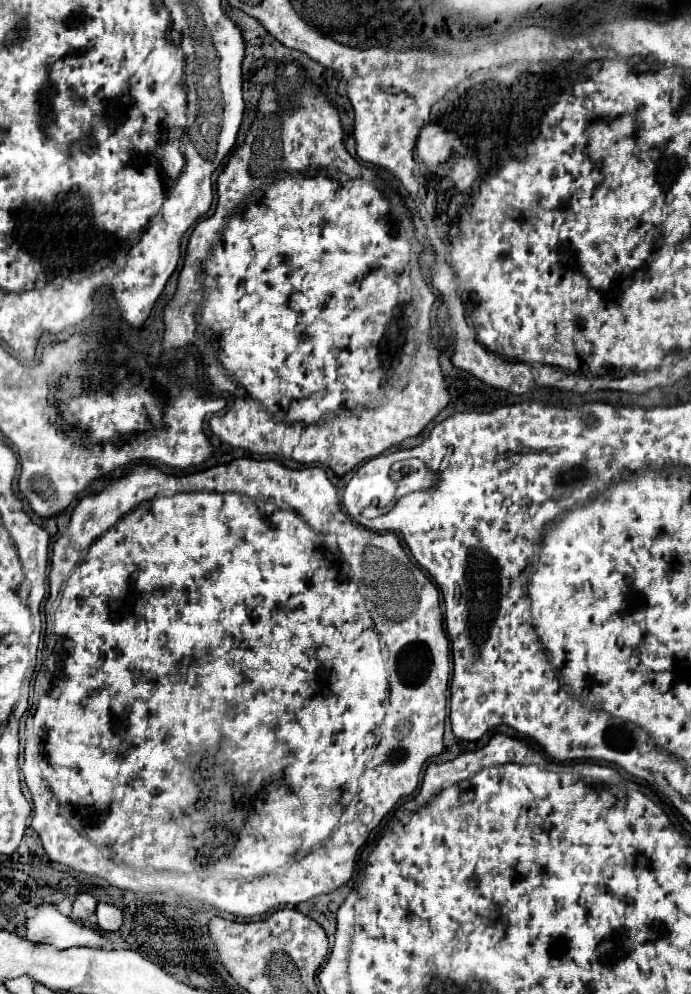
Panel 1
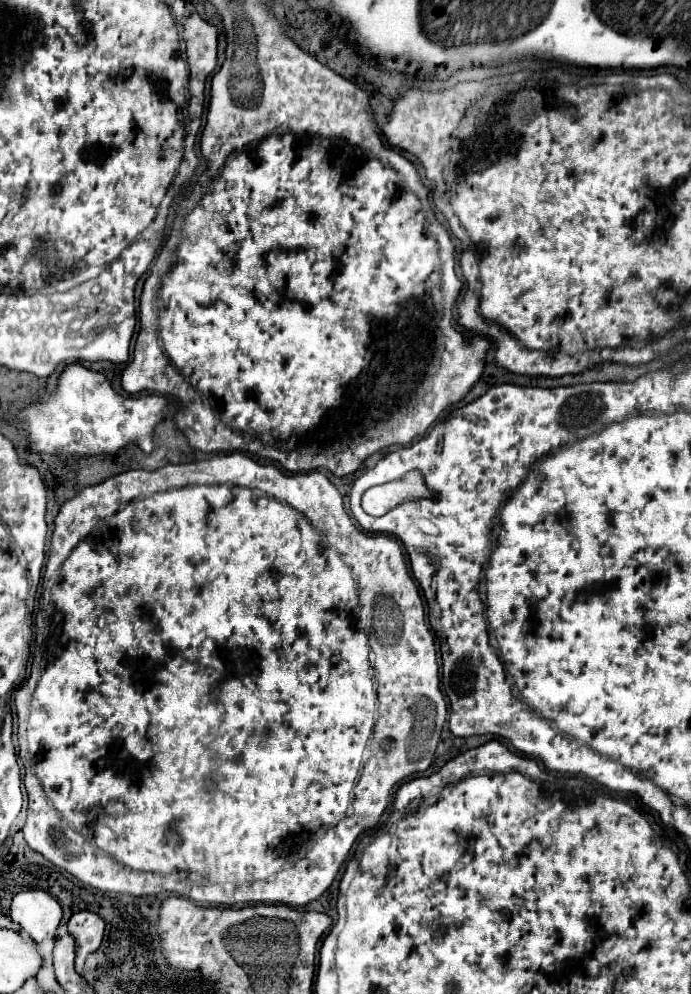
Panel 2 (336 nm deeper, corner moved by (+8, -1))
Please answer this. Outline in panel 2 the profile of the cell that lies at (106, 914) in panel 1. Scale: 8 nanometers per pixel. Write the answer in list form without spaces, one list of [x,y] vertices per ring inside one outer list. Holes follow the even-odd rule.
[[[79,911],[75,913],[69,923],[67,929],[71,931],[71,935],[77,939],[77,957],[75,957],[75,971],[81,973],[85,959],[89,953],[97,951],[103,935],[105,935],[105,921],[91,911]]]

